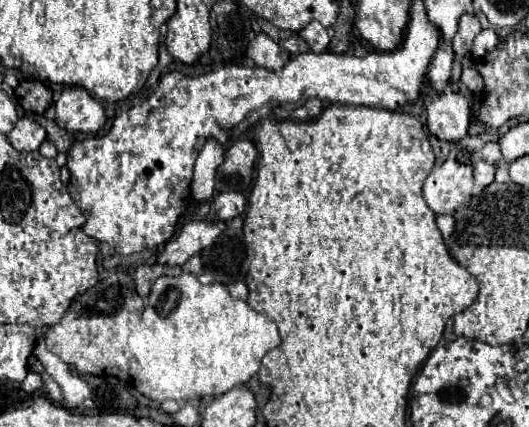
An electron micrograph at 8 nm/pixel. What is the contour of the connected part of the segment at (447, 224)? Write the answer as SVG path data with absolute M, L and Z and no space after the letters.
M437 215L437 227L439 227L441 235L443 235L445 239L449 239L449 235L455 231L455 221L453 221L453 217Z

